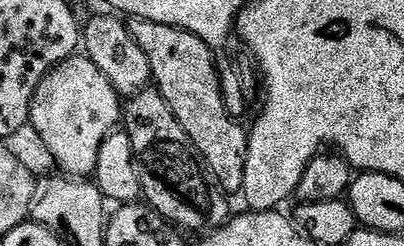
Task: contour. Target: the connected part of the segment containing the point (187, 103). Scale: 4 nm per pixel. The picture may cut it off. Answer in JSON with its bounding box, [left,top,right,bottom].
[128,18,249,194]

